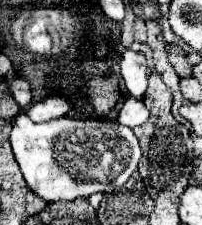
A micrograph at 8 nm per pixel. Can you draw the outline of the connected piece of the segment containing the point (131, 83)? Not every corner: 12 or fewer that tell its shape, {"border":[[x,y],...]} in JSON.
{"border":[[125,51],[121,77],[129,95],[143,97],[147,89],[147,59]]}

